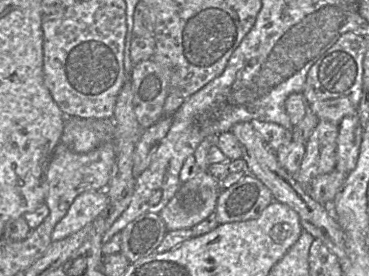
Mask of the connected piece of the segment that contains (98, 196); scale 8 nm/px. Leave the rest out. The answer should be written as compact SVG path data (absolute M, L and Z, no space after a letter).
M90 190L78 195L66 215L56 224L52 241L62 240L91 224L105 210L107 204L105 190Z

